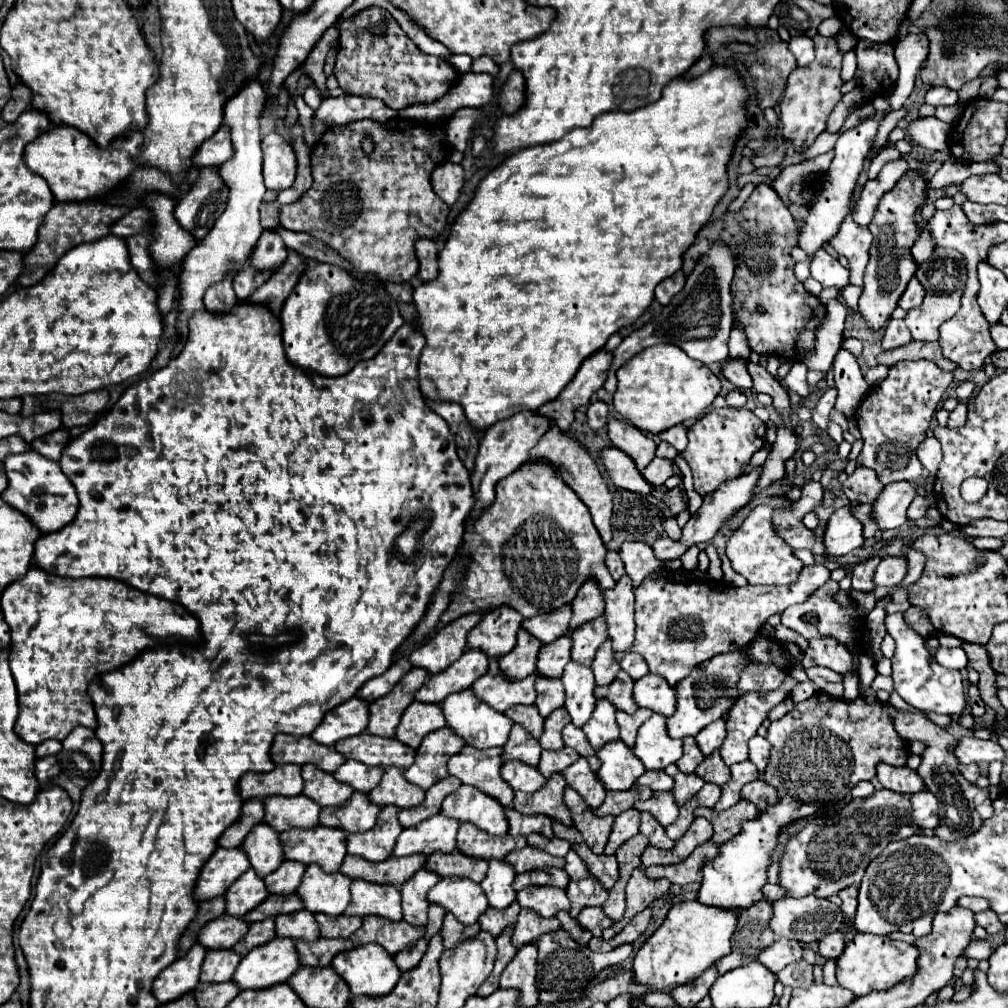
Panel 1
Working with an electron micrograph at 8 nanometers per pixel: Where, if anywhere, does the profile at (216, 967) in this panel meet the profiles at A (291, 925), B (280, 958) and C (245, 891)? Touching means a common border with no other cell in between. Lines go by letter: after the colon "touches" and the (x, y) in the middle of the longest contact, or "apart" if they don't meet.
A: apart
B: touches (235, 969)
C: apart

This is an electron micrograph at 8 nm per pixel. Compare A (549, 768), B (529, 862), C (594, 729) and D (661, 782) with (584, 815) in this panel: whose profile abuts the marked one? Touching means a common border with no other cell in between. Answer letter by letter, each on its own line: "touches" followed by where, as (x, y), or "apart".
A: apart
B: apart
C: apart
D: apart

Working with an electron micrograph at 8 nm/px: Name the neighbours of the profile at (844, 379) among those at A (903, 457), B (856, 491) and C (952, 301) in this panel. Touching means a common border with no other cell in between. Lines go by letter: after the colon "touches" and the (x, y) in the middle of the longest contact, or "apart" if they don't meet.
A: touches (861, 401)
B: apart
C: apart

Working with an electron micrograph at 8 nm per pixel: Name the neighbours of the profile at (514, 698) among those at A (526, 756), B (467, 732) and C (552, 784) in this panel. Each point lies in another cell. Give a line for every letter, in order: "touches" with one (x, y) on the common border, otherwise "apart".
A: apart
B: touches (485, 702)
C: apart

